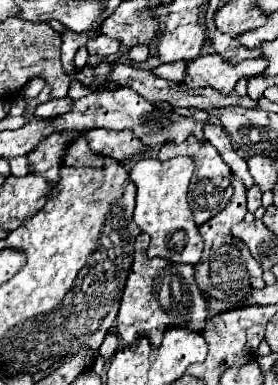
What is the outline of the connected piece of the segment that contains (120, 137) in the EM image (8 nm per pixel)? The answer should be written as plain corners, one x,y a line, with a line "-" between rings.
95,128
95,130
89,130
85,134
87,142
89,142
89,148
95,152
95,154
103,154
103,156
111,156
119,162
131,158
133,154
137,152
143,152
145,146
139,142
139,138
129,132
129,130
105,130
105,128

